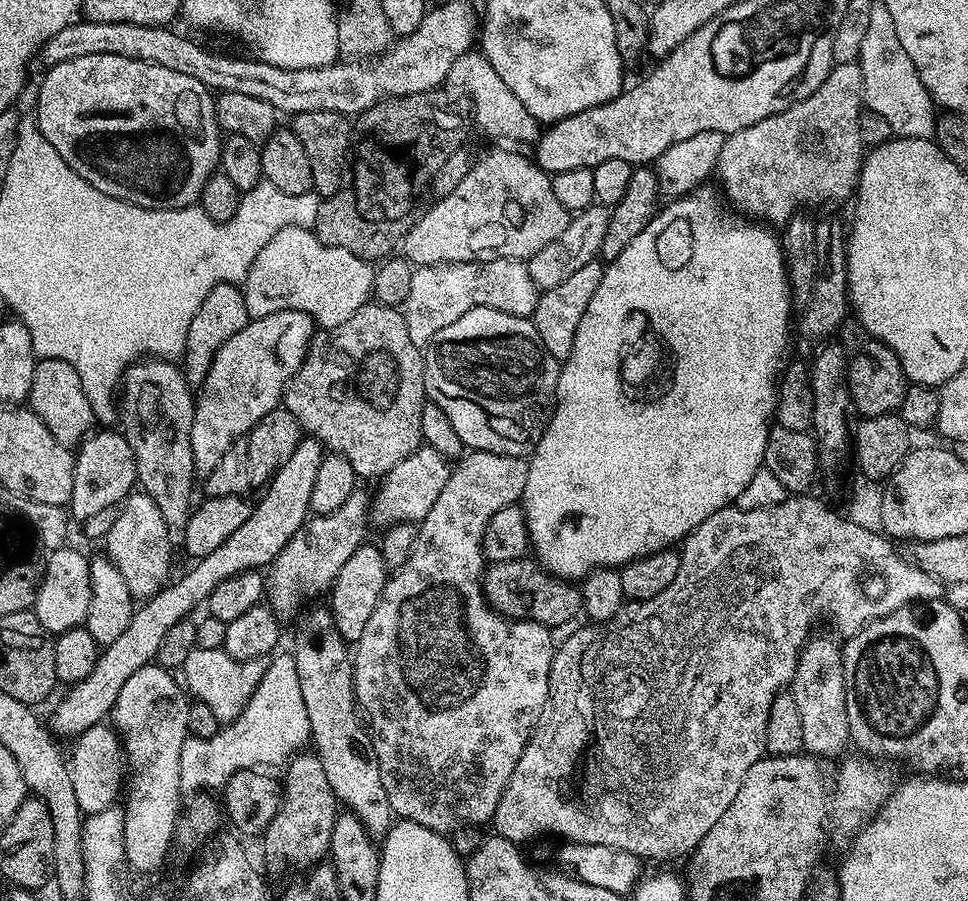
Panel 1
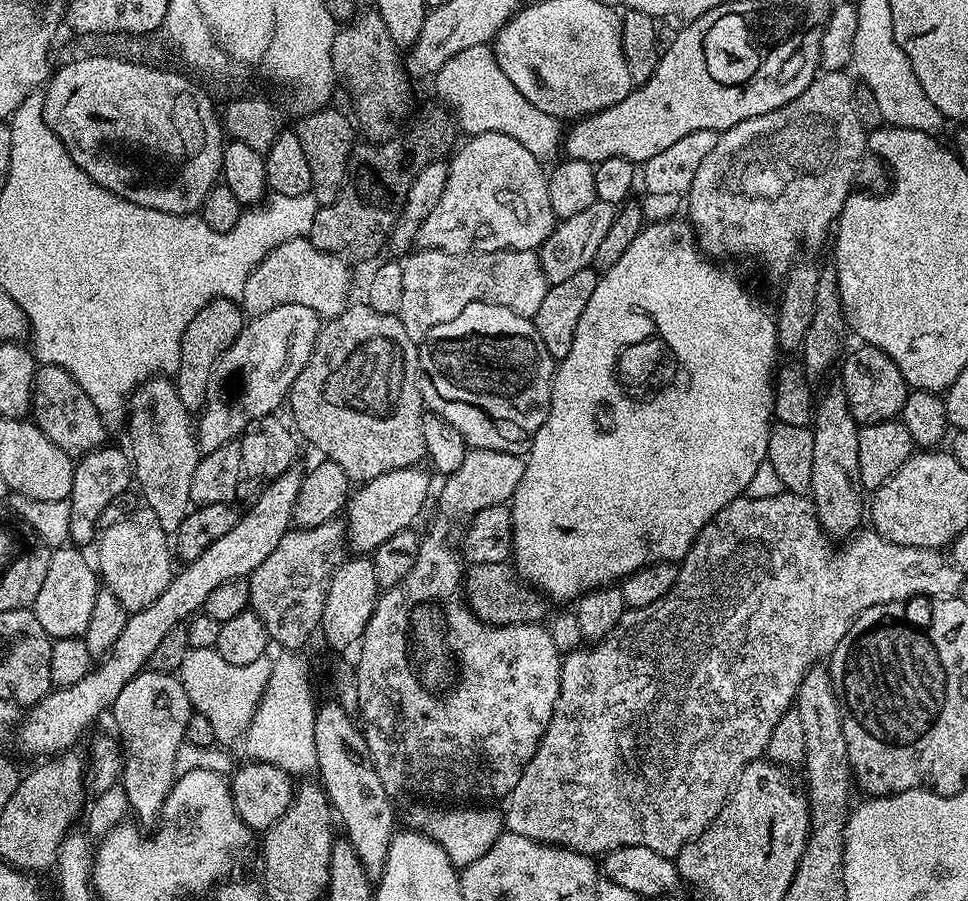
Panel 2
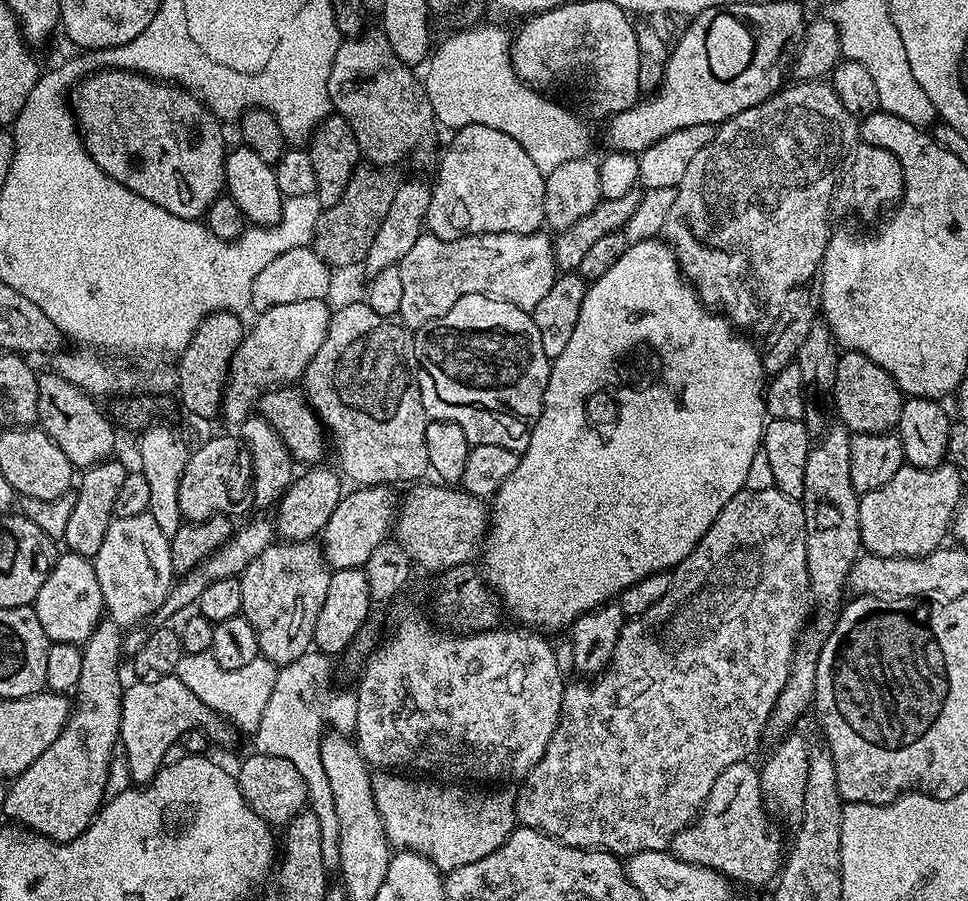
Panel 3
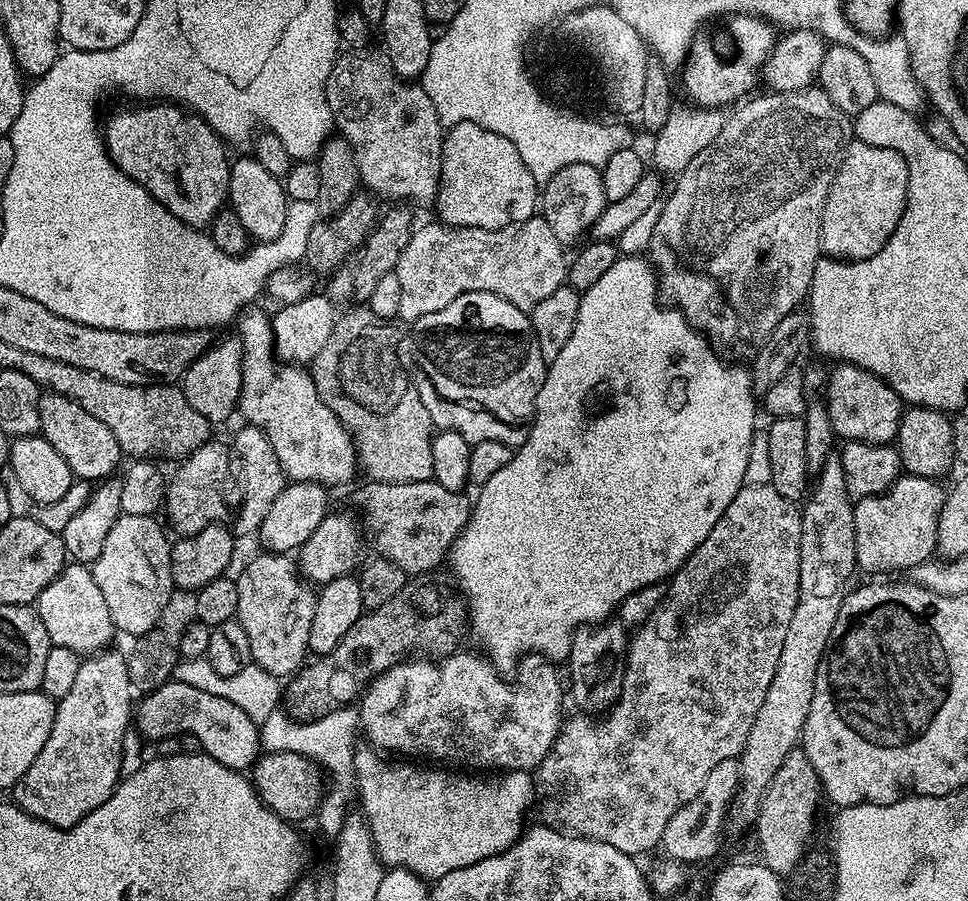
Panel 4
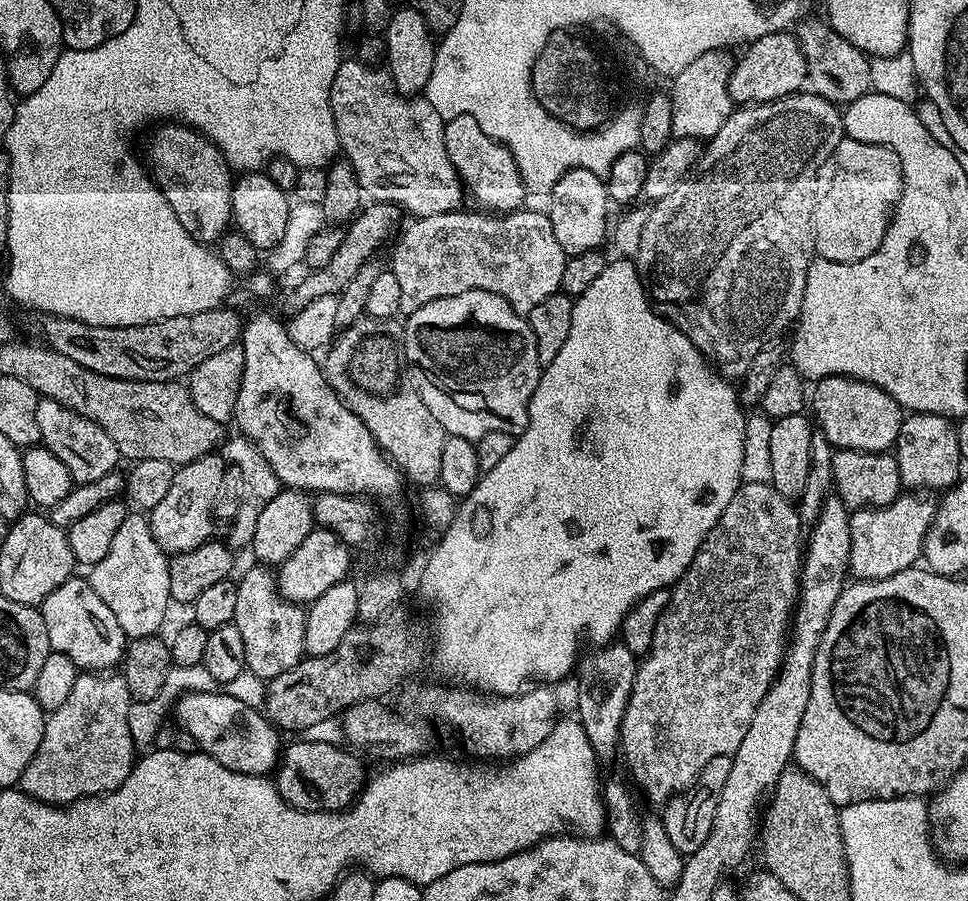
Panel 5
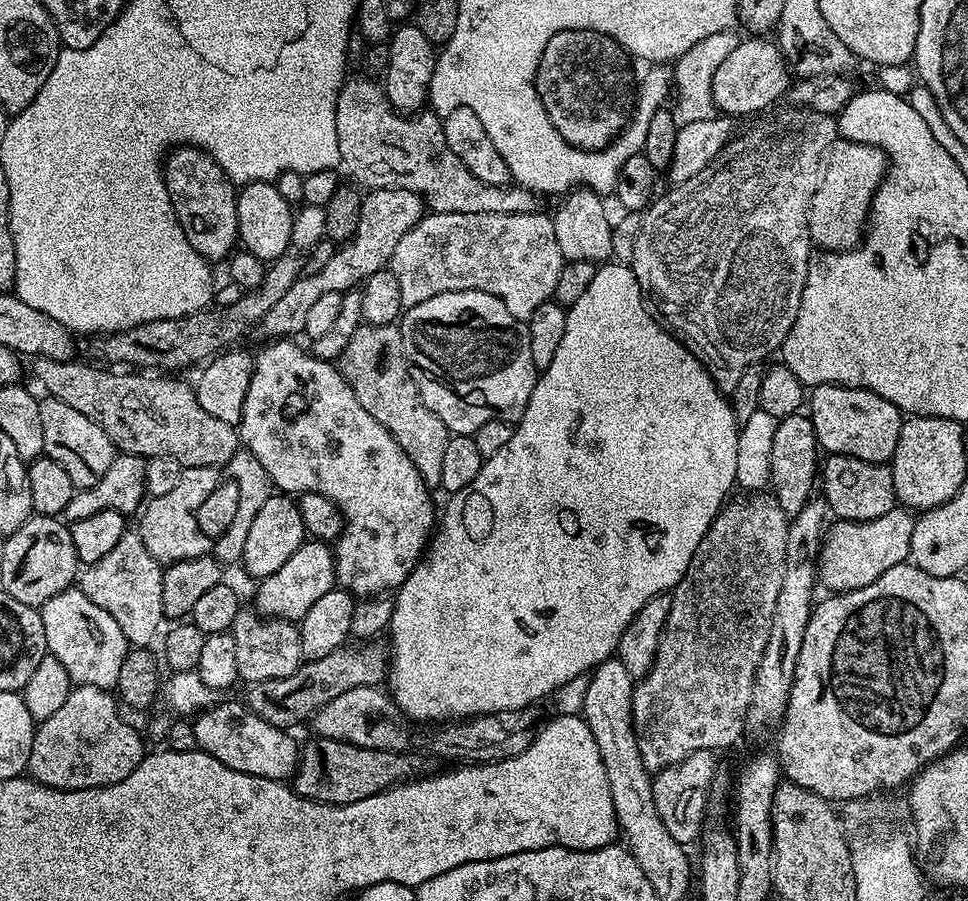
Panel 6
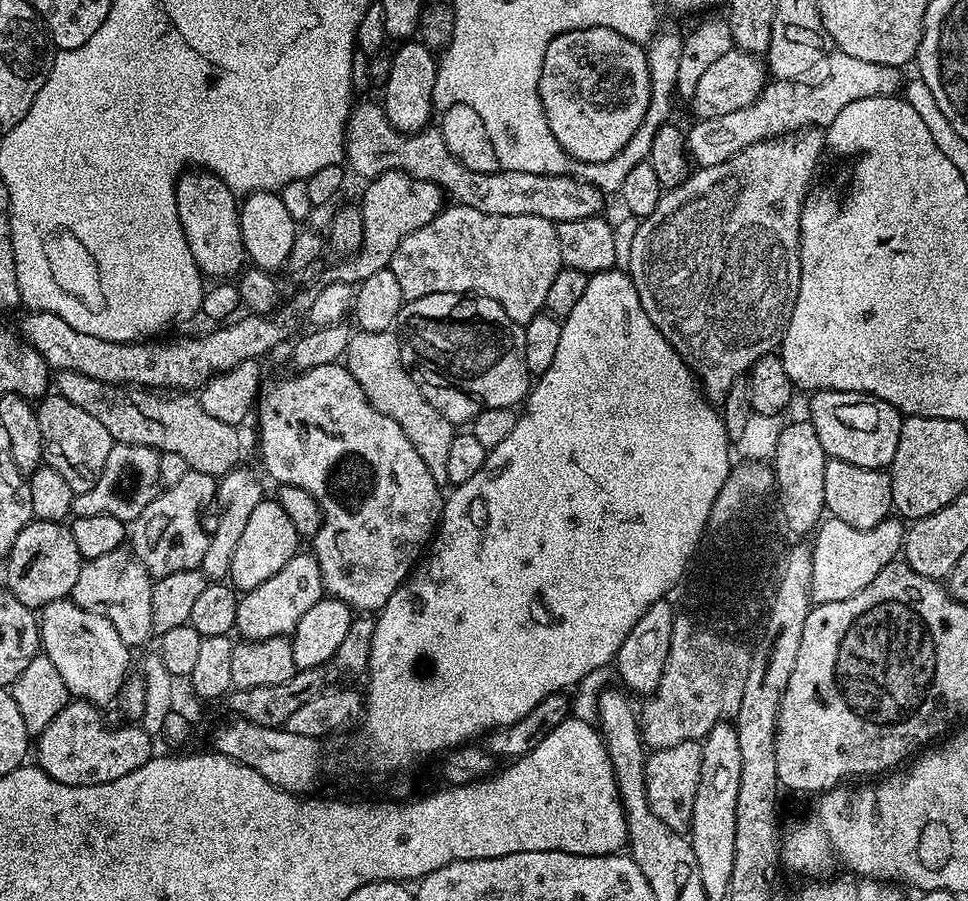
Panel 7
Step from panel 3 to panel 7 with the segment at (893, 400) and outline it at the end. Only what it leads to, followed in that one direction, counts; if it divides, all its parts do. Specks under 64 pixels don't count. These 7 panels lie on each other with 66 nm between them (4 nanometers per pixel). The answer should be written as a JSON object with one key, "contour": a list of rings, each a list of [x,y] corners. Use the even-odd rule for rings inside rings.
{"contour":[[[813,392],[810,399],[812,401],[808,404],[807,415],[812,421],[814,430],[818,430],[818,442],[822,442],[822,450],[829,458],[833,460],[841,460],[842,462],[854,462],[854,466],[862,466],[863,468],[878,468],[881,470],[887,469],[891,465],[894,458],[894,450],[898,450],[898,438],[902,434],[902,426],[905,422],[905,417],[899,410],[890,402],[882,402],[874,396],[868,395],[867,392]]]}

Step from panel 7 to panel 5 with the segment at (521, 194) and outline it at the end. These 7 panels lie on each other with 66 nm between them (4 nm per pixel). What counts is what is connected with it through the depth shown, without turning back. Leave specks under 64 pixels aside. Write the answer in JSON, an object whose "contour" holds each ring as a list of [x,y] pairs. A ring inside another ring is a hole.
{"contour":[[[344,58],[341,59],[330,86],[330,110],[334,114],[334,126],[338,130],[340,152],[343,159],[354,166],[354,174],[365,197],[376,202],[395,204],[407,215],[409,212],[409,217],[412,218],[455,212],[463,205],[460,203],[466,200],[466,189],[454,162],[450,162],[450,154],[446,154],[446,121],[423,95],[404,96],[394,86],[392,76],[383,67],[364,64],[355,58]]]}

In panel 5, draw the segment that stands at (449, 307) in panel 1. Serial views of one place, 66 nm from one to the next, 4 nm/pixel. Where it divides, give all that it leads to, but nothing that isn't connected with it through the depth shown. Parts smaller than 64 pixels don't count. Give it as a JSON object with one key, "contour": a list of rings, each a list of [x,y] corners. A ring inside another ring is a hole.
{"contour":[[[525,210],[507,214],[464,211],[413,219],[412,225],[399,233],[390,269],[394,277],[398,278],[399,289],[402,290],[401,313],[418,310],[426,306],[426,302],[434,302],[438,298],[450,298],[454,294],[466,294],[470,290],[486,290],[490,294],[501,296],[516,312],[527,314],[534,310],[534,306],[538,306],[538,302],[543,302],[545,298],[550,298],[550,294],[560,291],[566,257],[562,246],[558,246],[558,238],[554,238],[554,226],[550,226],[547,214],[543,211],[524,212]]]}

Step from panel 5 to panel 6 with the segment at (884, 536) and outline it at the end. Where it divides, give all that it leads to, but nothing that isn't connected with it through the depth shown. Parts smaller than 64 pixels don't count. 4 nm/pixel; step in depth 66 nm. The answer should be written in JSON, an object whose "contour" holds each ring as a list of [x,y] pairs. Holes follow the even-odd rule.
{"contour":[[[903,506],[891,508],[889,512],[882,514],[882,518],[874,518],[870,522],[836,520],[833,525],[823,537],[823,547],[818,559],[818,580],[821,585],[824,583],[828,587],[829,593],[839,594],[870,586],[870,582],[874,582],[874,578],[882,578],[882,574],[886,574],[890,566],[905,563],[910,557],[910,538],[914,534],[916,521],[913,513]]]}

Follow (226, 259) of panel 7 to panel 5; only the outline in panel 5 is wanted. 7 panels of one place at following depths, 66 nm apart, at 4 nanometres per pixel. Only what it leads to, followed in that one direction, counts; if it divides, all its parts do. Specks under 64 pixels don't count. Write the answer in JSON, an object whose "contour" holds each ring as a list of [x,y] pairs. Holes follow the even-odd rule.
{"contour":[[[164,122],[156,130],[148,140],[148,160],[146,156],[153,182],[162,190],[166,202],[170,202],[170,210],[174,210],[181,229],[187,235],[189,232],[197,245],[215,245],[233,223],[233,169],[229,168],[216,143],[195,128]]]}

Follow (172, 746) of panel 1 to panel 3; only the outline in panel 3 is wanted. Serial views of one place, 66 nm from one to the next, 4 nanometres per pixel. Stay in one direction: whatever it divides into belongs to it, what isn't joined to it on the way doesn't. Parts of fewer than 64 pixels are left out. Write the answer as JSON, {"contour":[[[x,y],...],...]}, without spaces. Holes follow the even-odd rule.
{"contour":[[[176,675],[160,676],[157,680],[140,678],[135,682],[137,684],[123,689],[118,741],[129,759],[133,785],[143,786],[156,777],[162,767],[163,754],[170,746],[179,744],[180,736],[186,734],[186,730],[201,728],[213,745],[231,742],[233,725],[219,711],[204,704]]]}

